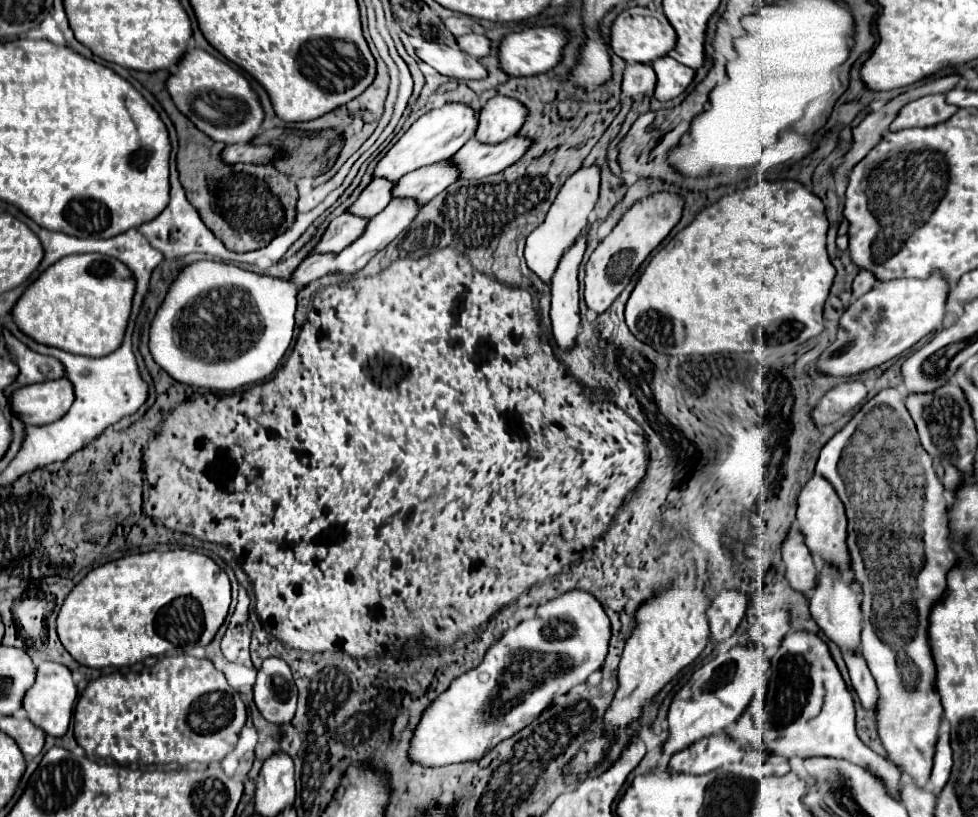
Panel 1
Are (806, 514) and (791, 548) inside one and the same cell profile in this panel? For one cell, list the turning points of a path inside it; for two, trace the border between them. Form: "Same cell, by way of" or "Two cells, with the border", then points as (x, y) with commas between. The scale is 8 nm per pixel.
Two cells, with the border (795, 524), (796, 527), (804, 534), (806, 545), (812, 552), (814, 559), (817, 560), (817, 562), (819, 562), (820, 564)

